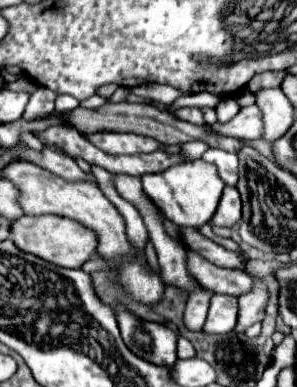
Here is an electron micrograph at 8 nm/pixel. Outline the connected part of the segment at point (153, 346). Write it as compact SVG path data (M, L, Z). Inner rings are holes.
M124 308L118 310L118 326L128 350L132 350L142 360L158 366L172 366L176 362L178 336L168 326L138 320Z

